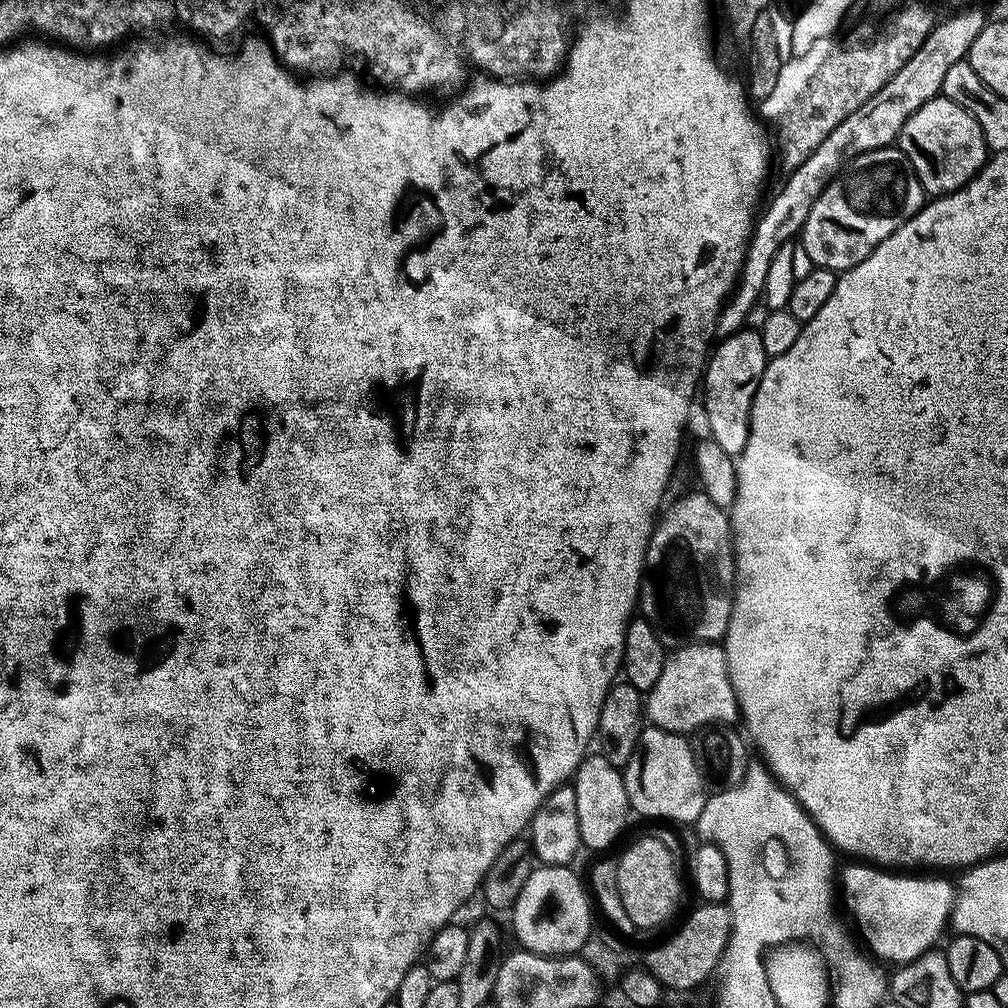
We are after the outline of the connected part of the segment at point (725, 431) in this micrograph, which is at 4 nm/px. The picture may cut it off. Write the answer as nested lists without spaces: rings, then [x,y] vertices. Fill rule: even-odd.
[[[745,326],[739,332],[731,332],[711,349],[702,377],[702,410],[708,419],[707,435],[734,458],[746,446],[750,434],[750,410],[758,382],[762,382],[764,368],[770,359],[764,352],[759,331],[752,329],[751,332],[750,328]]]

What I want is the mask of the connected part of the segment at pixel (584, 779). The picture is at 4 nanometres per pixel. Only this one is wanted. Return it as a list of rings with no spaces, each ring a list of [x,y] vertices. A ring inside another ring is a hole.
[[[602,754],[585,755],[576,767],[574,785],[574,807],[578,814],[580,842],[587,848],[608,848],[624,832],[630,816],[630,788],[624,782],[623,771]]]

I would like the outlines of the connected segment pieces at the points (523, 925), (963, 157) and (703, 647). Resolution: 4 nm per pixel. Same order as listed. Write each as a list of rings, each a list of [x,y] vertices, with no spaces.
[[[537,866],[526,878],[526,886],[518,894],[510,909],[512,928],[529,952],[540,956],[571,956],[579,953],[589,935],[594,932],[590,899],[585,881],[572,873],[568,866]]]
[[[943,94],[926,102],[902,126],[898,147],[906,154],[916,176],[929,197],[947,196],[964,188],[978,175],[990,159],[990,149],[982,134],[982,126],[958,102],[948,100]]]
[[[688,642],[685,648],[669,655],[662,666],[658,682],[646,694],[646,716],[655,727],[667,732],[681,734],[695,733],[697,728],[706,728],[709,724],[732,724],[737,719],[736,695],[728,677],[728,663],[723,647],[716,642]]]

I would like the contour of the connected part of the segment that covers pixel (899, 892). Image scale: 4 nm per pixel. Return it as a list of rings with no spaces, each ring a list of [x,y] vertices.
[[[858,862],[849,864],[852,865],[844,872],[844,892],[854,907],[864,908],[864,924],[872,931],[877,957],[889,956],[893,965],[899,966],[909,964],[922,953],[937,947],[940,927],[943,924],[945,927],[954,903],[954,888],[952,892],[950,881],[934,880],[930,874],[894,876],[874,866]]]

